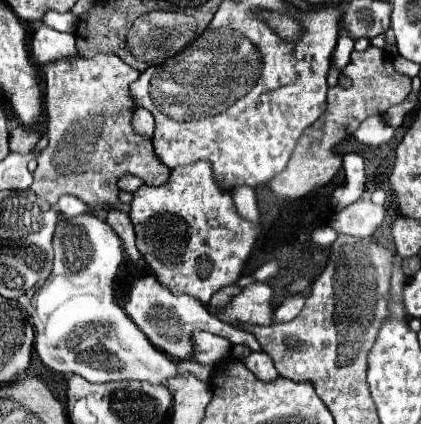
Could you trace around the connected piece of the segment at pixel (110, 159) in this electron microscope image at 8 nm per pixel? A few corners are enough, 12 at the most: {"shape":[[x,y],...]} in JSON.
{"shape":[[117,55],[45,65],[49,145],[31,189],[118,209],[123,173],[167,183],[131,131]]}

